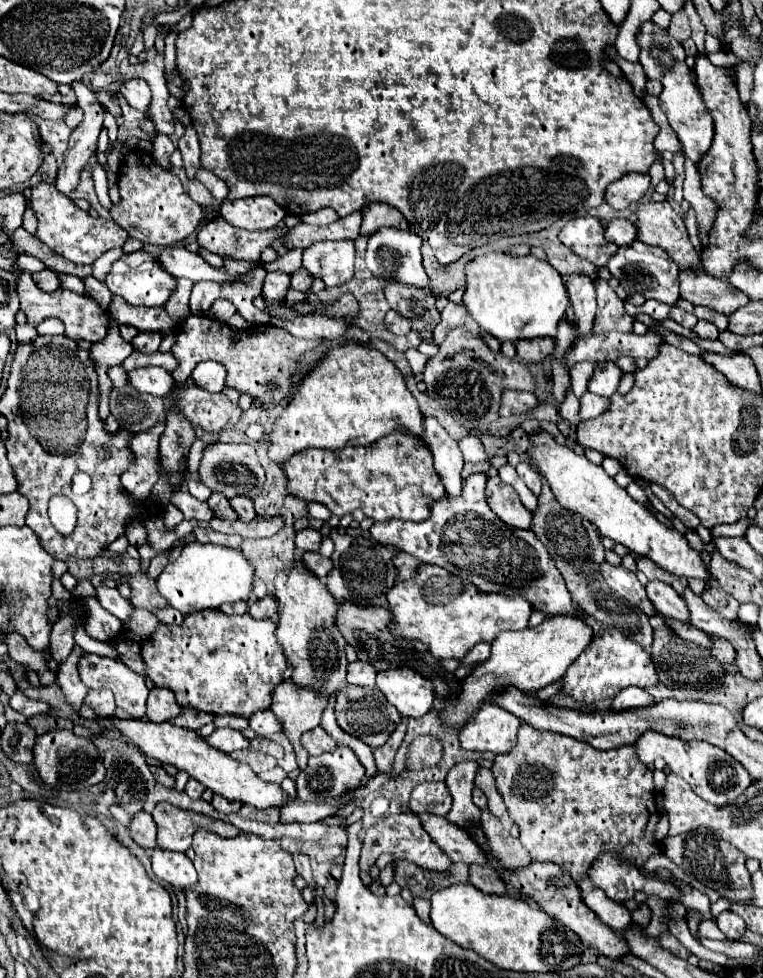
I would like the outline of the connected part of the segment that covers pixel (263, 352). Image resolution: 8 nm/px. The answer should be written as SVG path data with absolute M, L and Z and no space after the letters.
M189 315L179 325L175 337L177 341L171 349L179 361L177 369L173 371L175 383L185 383L197 363L213 359L227 369L225 387L233 387L241 395L251 395L253 403L263 405L265 411L271 411L275 405L287 401L293 391L293 379L301 371L301 357L321 345L317 339L305 341L273 325L255 325L247 331L233 331L225 323L217 323L217 319L209 319L205 315Z

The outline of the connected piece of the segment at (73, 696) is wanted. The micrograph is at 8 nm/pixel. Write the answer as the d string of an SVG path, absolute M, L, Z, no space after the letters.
M75 647L73 655L67 657L67 663L57 669L57 685L61 687L67 705L71 705L71 709L75 709L75 711L81 709L83 697L87 693L87 687L81 683L79 673L77 673L79 653L83 653L83 649L81 647Z

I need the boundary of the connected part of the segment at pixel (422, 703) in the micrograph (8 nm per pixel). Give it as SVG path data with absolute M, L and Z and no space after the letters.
M413 669L381 671L377 673L377 687L403 717L421 717L435 701L433 683Z

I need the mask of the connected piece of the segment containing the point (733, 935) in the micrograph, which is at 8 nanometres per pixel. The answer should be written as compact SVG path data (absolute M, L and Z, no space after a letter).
M723 911L719 917L717 917L717 925L719 925L719 929L725 933L725 937L727 939L731 939L731 941L737 941L737 939L741 939L741 935L745 933L745 921L739 917L739 915L735 915L735 913L731 913L731 911Z

